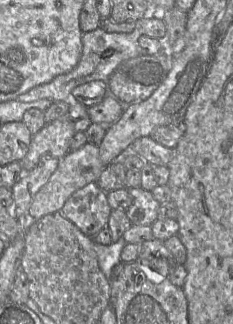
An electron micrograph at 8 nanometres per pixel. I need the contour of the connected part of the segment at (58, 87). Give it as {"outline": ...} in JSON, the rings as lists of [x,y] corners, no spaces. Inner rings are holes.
{"outline":[[[136,23],[135,29],[130,33],[111,33],[97,28],[82,35],[82,55],[74,69],[56,76],[48,83],[38,85],[24,94],[18,96],[17,100],[22,102],[33,102],[41,99],[51,101],[72,102],[72,91],[75,87],[95,80],[107,82],[111,74],[124,61],[141,54],[139,38],[140,27]]]}

